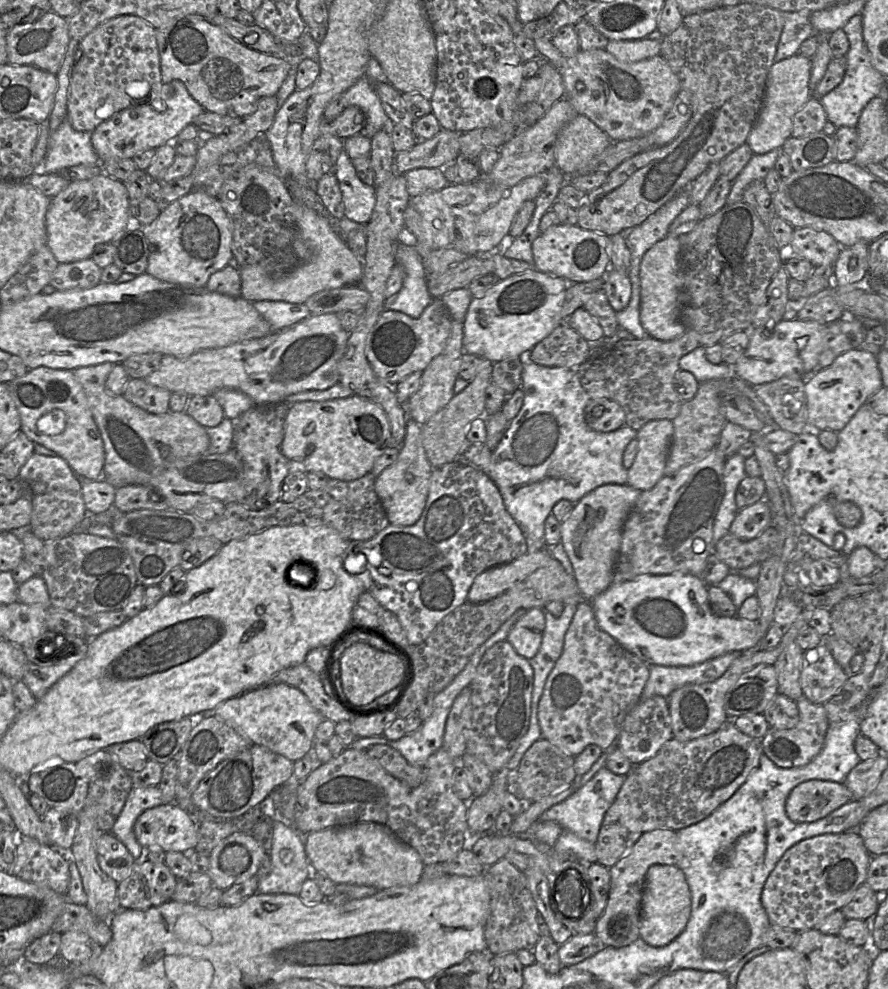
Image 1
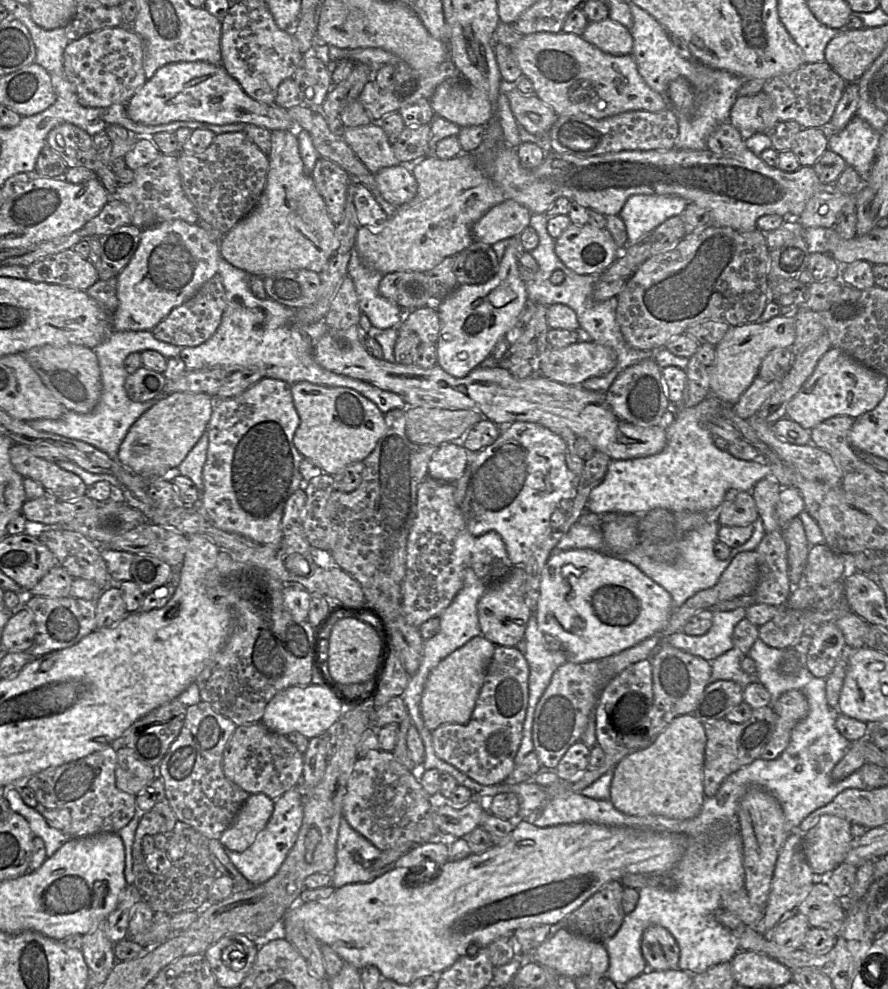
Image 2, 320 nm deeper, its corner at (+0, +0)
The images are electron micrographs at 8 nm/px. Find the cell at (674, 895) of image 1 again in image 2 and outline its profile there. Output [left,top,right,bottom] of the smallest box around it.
[641,926,679,970]

